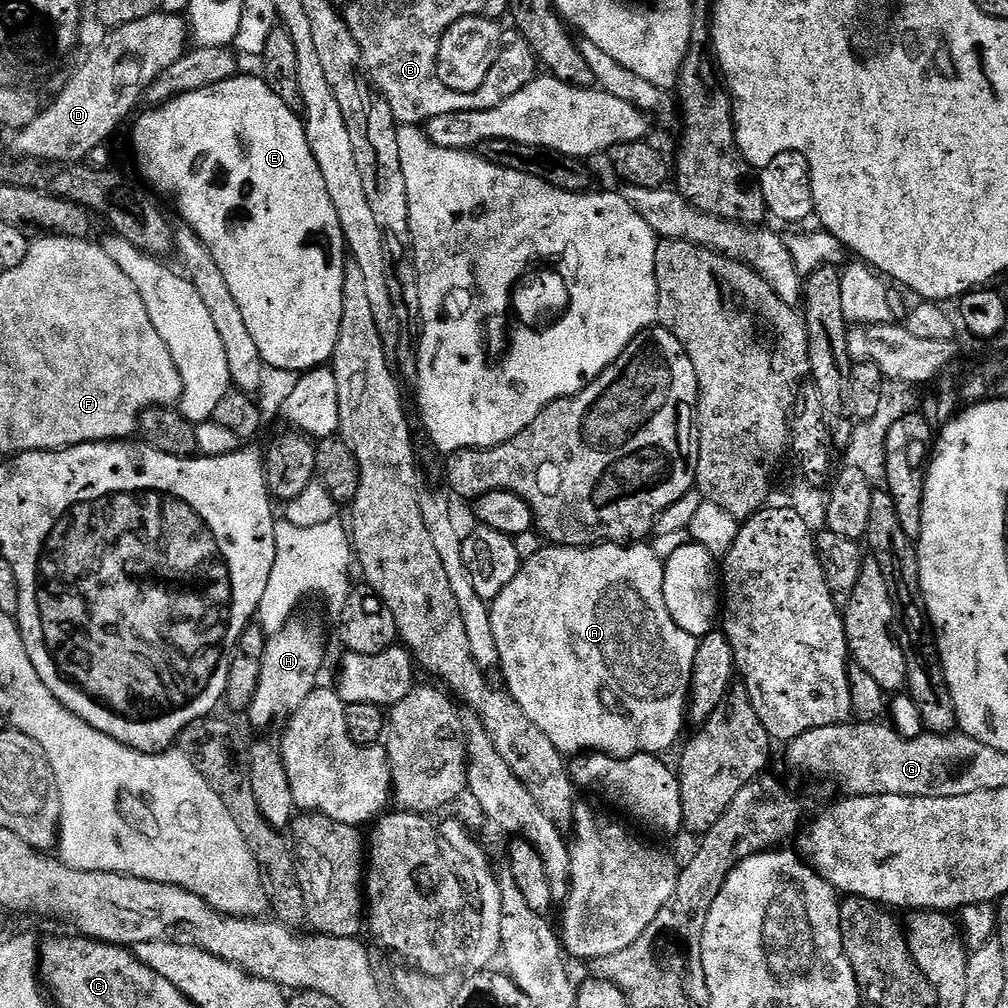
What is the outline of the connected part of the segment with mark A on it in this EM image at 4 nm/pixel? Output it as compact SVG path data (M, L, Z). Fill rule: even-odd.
M601 542L586 548L562 548L544 546L540 553L523 561L520 572L500 594L491 601L490 609L494 638L500 655L499 671L504 671L503 683L506 691L518 702L518 706L556 744L561 754L579 754L586 751L609 752L612 756L636 756L639 752L664 754L667 748L676 744L680 731L686 728L688 687L692 681L692 667L698 640L682 630L666 606L663 594L665 561L656 555L654 549L644 542L614 544Z

